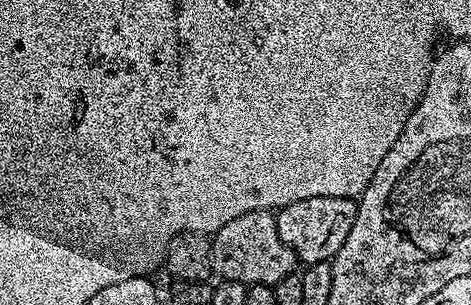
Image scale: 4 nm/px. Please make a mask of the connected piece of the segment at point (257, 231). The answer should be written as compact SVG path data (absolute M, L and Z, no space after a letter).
M258 208L252 212L233 218L233 222L225 222L221 230L210 237L211 272L219 280L236 280L245 285L279 283L294 270L297 257L290 246L281 238L275 221L276 213L266 208Z

